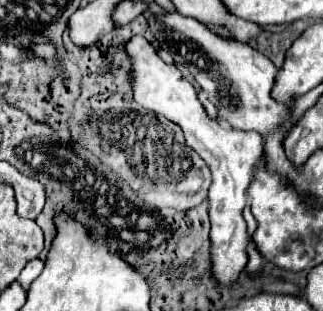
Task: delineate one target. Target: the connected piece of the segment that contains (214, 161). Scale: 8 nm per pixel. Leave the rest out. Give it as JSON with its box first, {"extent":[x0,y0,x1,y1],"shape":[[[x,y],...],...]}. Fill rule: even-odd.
{"extent":[126,35,262,287],"shape":[[[134,35],[126,43],[128,59],[132,61],[130,69],[130,85],[134,89],[134,99],[144,109],[164,115],[168,121],[176,123],[186,137],[186,145],[194,149],[210,167],[212,171],[212,185],[208,191],[208,205],[210,205],[210,271],[212,279],[222,285],[230,287],[246,267],[248,261],[248,233],[246,221],[242,217],[242,209],[246,207],[246,189],[252,181],[252,173],[260,161],[262,153],[262,137],[256,131],[234,131],[224,129],[216,119],[208,117],[204,105],[198,99],[198,91],[194,85],[184,77],[180,69],[174,65],[166,65],[154,45],[146,41],[142,35]]]}

